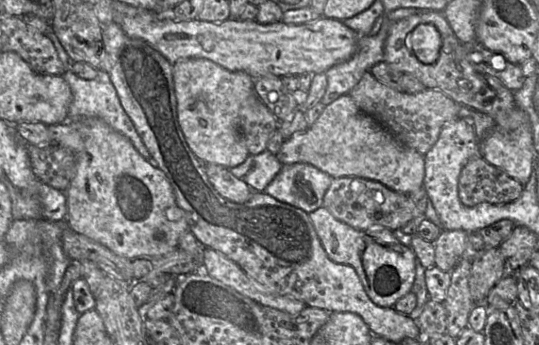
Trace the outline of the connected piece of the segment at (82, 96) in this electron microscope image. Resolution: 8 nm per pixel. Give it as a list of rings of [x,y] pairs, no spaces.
[[[67,69],[62,75],[71,88],[73,100],[70,104],[67,121],[77,121],[82,118],[97,117],[105,121],[109,126],[130,139],[136,150],[146,159],[154,164],[149,151],[138,135],[135,126],[124,108],[112,82],[106,76],[100,76],[97,79],[86,80],[78,77],[70,69]]]

